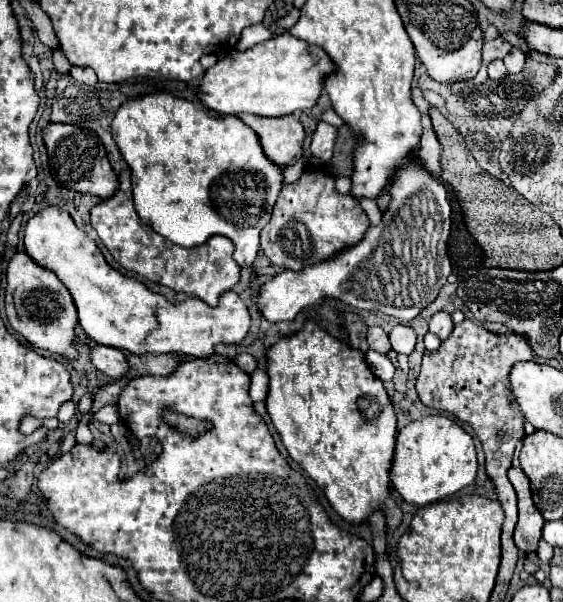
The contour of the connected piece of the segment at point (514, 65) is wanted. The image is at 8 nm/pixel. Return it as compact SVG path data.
M513 46L513 50L503 58L503 62L507 66L507 72L509 74L519 74L525 66L525 58L527 58L525 52L519 46Z

